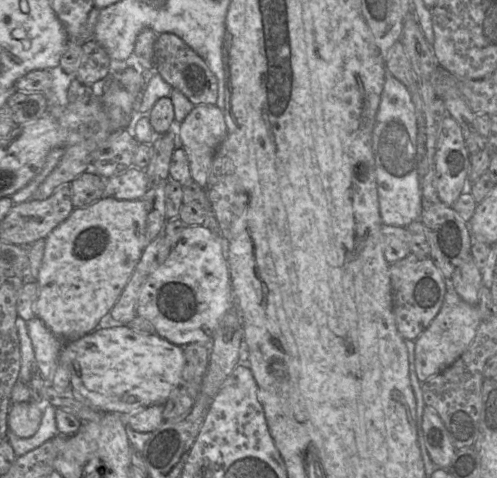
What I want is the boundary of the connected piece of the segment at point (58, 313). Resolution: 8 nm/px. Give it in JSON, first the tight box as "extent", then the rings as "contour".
{"extent":[35,197,147,344],"contour":[[[102,197],[88,206],[74,208],[69,217],[45,238],[37,278],[35,314],[63,344],[93,332],[101,319],[110,314],[147,246],[146,219],[147,211],[142,199]]]}

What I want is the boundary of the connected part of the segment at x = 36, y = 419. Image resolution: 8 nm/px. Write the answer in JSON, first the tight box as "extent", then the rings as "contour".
{"extent":[8,401,42,438],"contour":[[[33,401],[11,403],[8,429],[20,438],[30,438],[41,423],[42,409]]]}

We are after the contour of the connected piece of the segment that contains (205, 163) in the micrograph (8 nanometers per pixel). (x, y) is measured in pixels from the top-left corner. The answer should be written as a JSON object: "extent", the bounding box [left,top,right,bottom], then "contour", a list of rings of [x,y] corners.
{"extent":[176,104,227,191],"contour":[[[216,104],[197,105],[176,129],[178,144],[189,160],[192,179],[206,191],[213,158],[227,136],[224,112]]]}

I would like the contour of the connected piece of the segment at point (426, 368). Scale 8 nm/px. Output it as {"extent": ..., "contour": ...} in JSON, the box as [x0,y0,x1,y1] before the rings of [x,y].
{"extent":[414,287,480,383],"contour":[[[448,287],[440,311],[415,339],[414,364],[418,380],[422,383],[452,365],[471,344],[480,323],[478,306],[468,304]]]}

